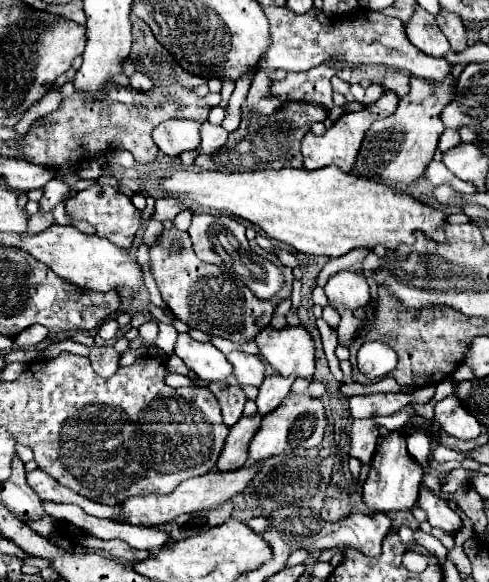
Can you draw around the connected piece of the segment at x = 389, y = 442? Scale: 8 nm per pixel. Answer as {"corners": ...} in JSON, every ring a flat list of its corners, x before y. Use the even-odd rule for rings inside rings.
{"corners":[[395,430,387,434,377,446,369,476,363,484,363,500,375,512,411,510,417,504,417,492,421,488,423,474,425,474,425,468,417,460,413,460,407,452,407,442,405,442,403,432]]}

